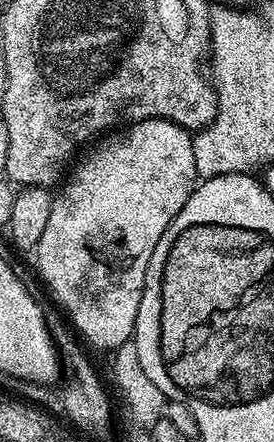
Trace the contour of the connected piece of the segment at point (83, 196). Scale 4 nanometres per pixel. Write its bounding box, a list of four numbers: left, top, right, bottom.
[35,121,199,351]

